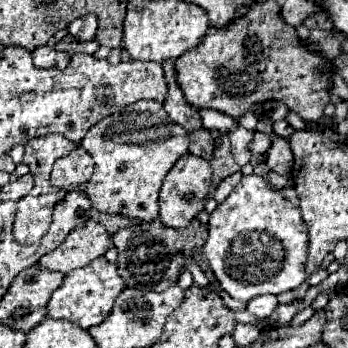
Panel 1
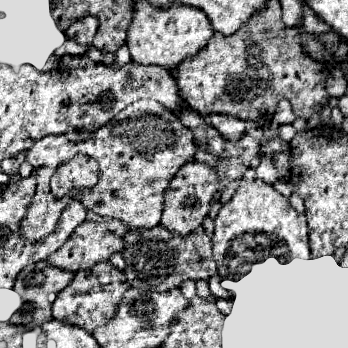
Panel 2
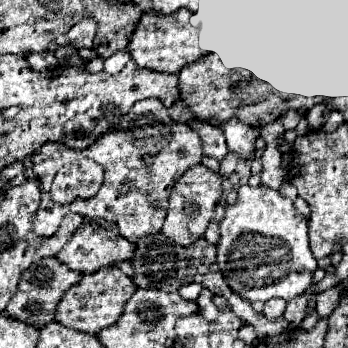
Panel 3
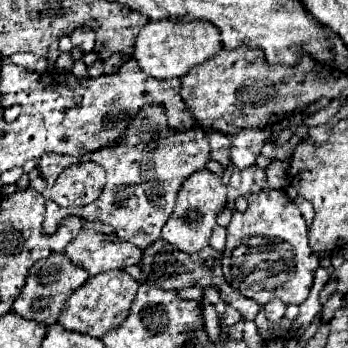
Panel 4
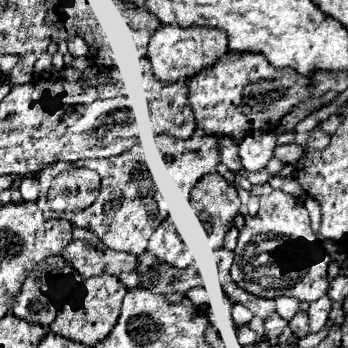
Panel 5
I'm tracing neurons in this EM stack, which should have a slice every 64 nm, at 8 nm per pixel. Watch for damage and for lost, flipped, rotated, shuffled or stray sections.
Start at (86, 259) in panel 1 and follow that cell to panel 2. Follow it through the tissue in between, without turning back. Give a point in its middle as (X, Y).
(91, 244)

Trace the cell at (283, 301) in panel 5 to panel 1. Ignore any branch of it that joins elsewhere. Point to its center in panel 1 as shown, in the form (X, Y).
(262, 307)

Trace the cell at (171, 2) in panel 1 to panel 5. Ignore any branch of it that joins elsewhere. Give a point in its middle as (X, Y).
(175, 53)

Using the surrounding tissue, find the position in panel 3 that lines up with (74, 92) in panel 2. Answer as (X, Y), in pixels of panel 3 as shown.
(74, 92)

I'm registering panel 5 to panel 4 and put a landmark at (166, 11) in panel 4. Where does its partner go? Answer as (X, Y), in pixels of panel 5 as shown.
(174, 8)

